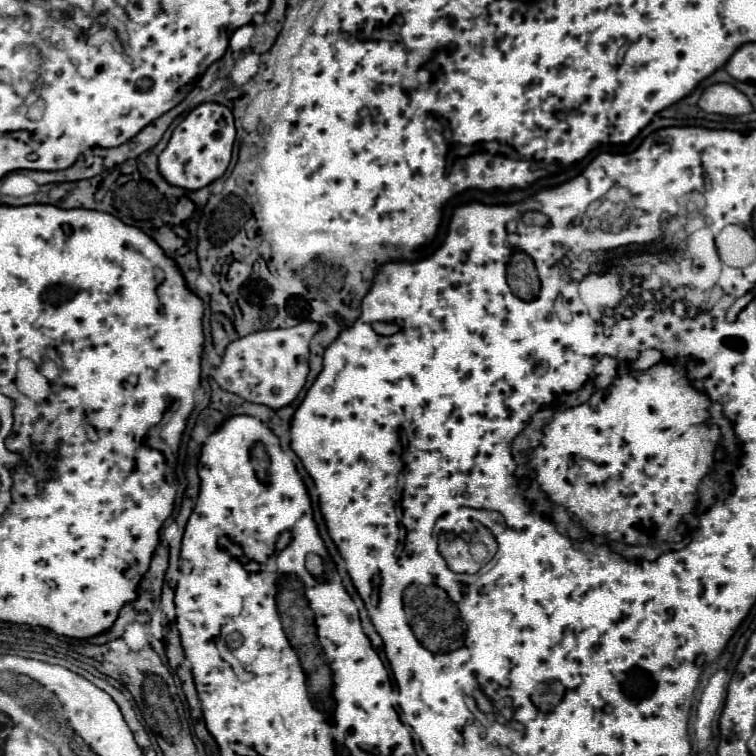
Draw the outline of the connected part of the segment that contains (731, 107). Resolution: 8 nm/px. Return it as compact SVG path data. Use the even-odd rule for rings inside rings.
M715 83L707 87L697 103L707 113L719 115L743 115L751 111L749 99L729 83Z

